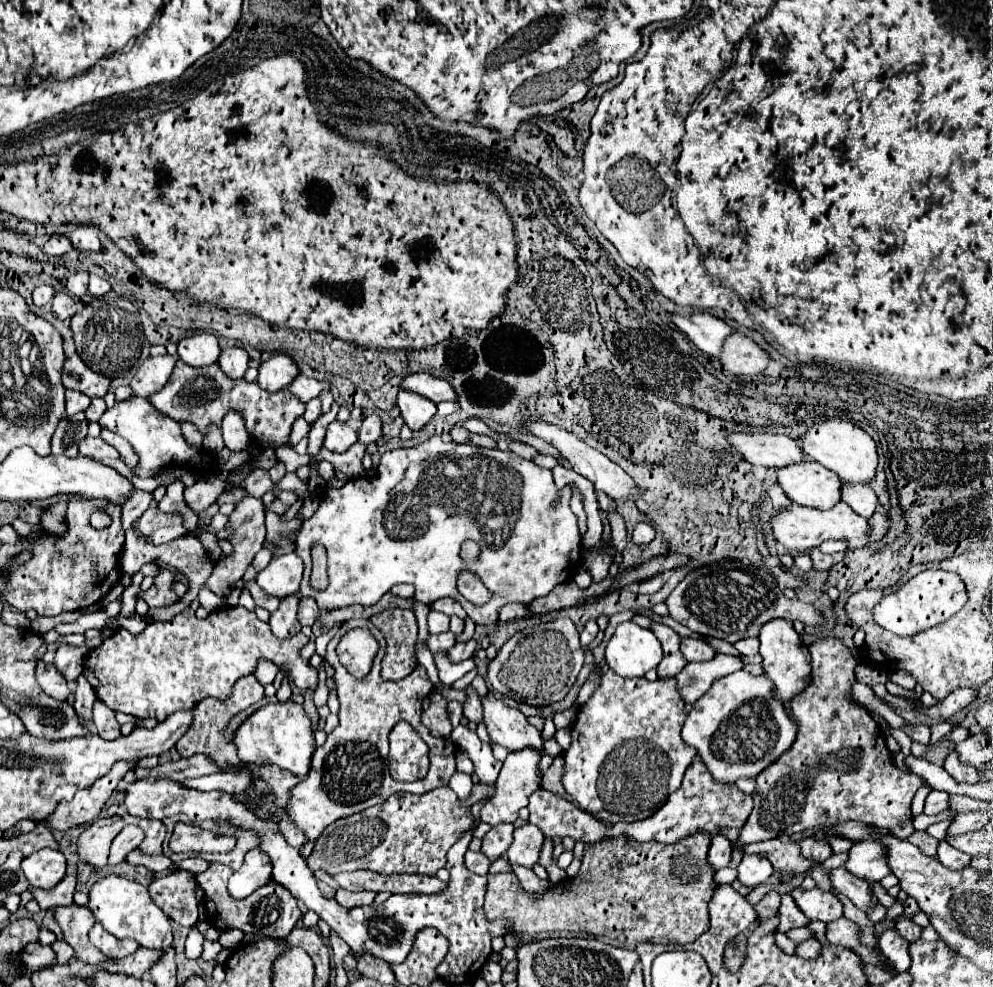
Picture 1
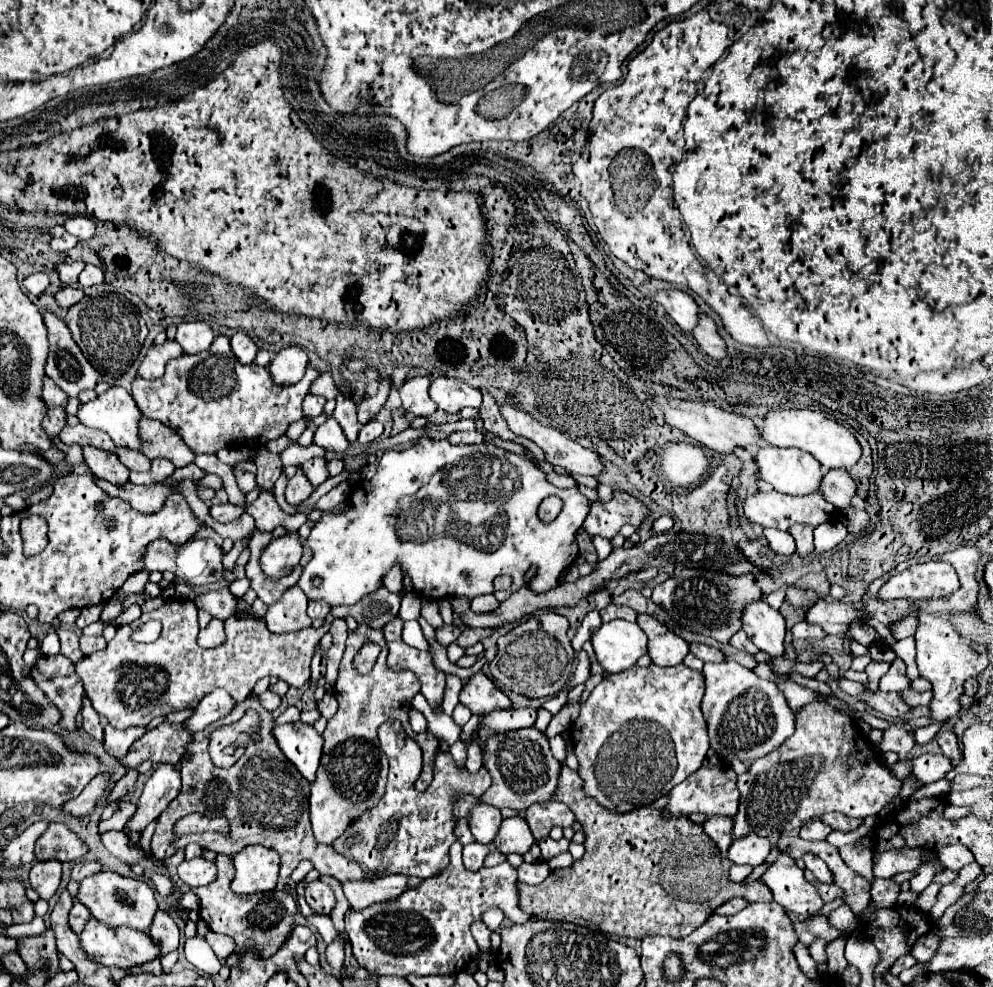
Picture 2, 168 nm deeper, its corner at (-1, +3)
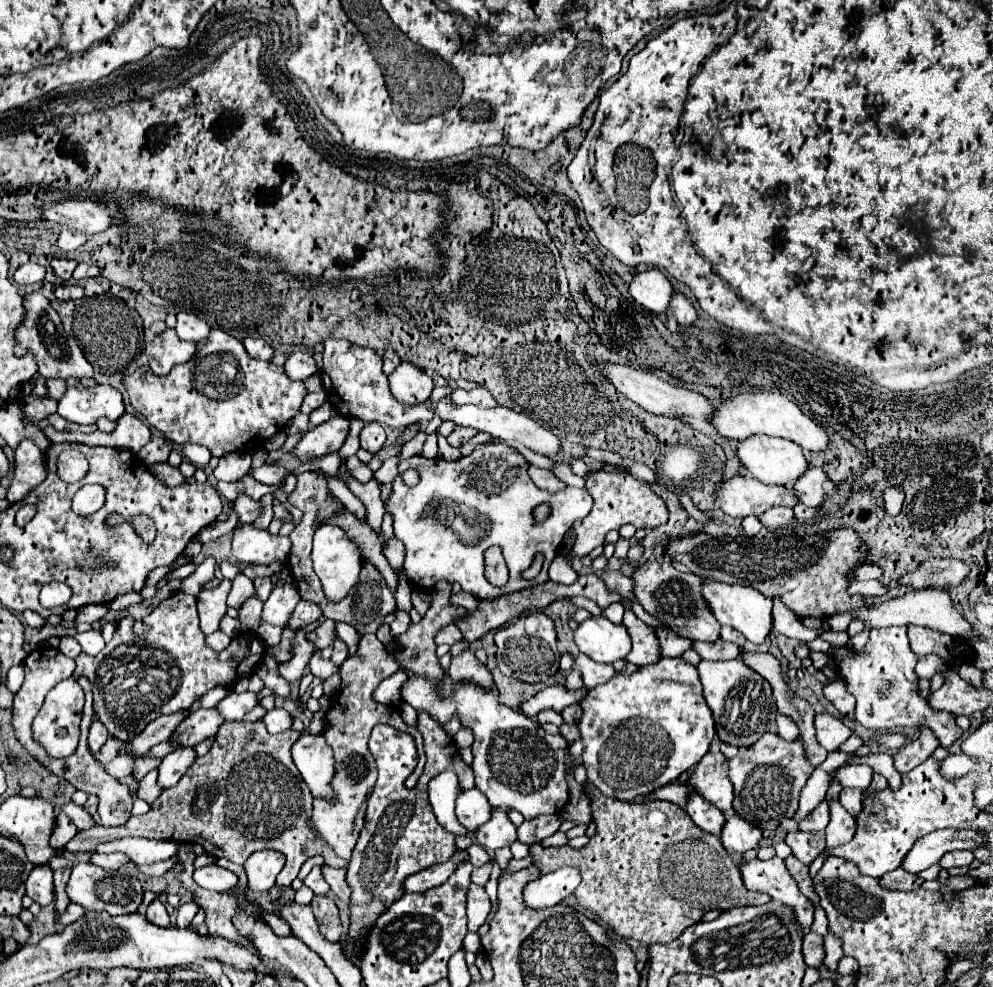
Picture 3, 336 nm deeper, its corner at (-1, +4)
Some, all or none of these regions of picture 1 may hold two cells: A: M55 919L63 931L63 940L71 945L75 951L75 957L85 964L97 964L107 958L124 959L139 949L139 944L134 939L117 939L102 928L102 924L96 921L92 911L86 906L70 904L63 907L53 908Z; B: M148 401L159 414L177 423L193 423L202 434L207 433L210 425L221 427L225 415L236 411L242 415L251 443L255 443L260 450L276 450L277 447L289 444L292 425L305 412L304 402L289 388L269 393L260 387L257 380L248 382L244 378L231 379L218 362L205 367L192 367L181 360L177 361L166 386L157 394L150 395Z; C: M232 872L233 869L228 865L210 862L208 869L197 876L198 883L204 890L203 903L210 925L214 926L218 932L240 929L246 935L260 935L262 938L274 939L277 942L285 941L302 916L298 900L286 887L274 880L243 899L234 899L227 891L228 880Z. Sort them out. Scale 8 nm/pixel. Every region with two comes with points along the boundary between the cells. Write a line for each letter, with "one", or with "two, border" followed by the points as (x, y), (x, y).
A: two, border (96, 921), (88, 929), (88, 940), (106, 958)
B: one
C: one

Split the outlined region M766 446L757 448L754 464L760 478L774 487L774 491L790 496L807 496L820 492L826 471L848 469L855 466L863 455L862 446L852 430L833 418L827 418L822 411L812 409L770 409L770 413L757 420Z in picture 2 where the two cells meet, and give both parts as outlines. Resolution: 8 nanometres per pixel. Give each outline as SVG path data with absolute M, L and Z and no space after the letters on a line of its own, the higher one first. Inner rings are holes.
M770 409L770 413L757 420L761 427L764 442L768 445L783 448L795 448L804 450L813 455L822 466L824 472L834 469L848 469L855 466L863 455L862 446L857 438L852 434L852 430L833 418L827 418L822 411L812 409Z
M766 446L757 448L754 464L758 467L760 478L774 487L774 491L790 496L807 496L820 492L824 471L821 463L813 455L795 448Z

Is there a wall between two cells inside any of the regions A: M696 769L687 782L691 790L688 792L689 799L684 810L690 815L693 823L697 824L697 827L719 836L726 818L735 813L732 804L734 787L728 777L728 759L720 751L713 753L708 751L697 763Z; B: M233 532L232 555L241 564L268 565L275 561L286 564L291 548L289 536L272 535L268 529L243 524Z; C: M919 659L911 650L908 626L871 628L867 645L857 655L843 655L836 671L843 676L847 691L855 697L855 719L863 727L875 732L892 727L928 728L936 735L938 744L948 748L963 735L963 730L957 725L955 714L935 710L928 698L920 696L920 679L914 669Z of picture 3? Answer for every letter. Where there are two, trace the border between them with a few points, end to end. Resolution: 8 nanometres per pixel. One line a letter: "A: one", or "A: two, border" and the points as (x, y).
A: two, border (691, 789), (695, 789), (704, 798), (707, 798), (726, 817)
B: one
C: one

